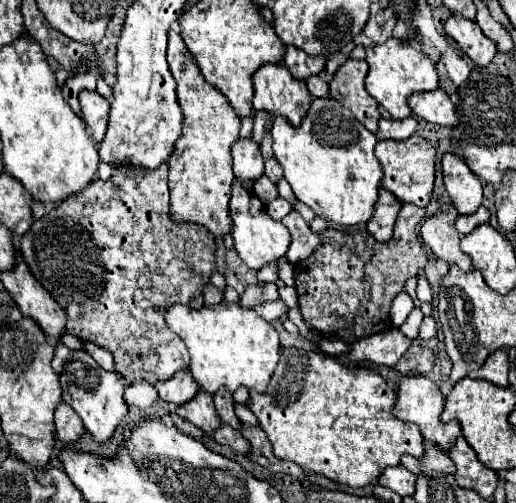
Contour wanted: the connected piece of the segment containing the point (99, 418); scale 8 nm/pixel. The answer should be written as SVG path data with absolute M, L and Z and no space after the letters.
M64 343L56 345L56 353L52 359L52 369L56 371L60 385L62 385L62 399L80 415L84 421L86 431L98 441L106 443L112 439L114 431L122 425L128 405L124 403L124 385L118 377L118 373L108 373L104 371L86 351L72 351Z

